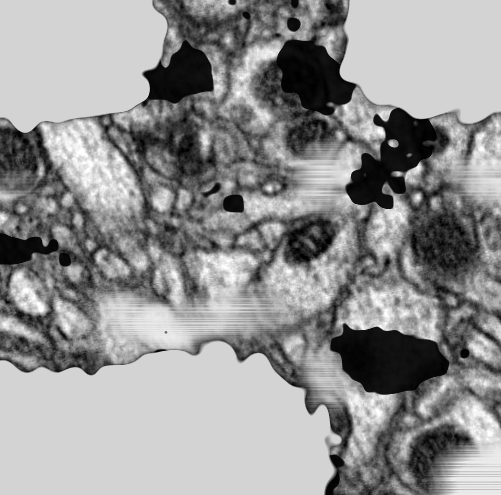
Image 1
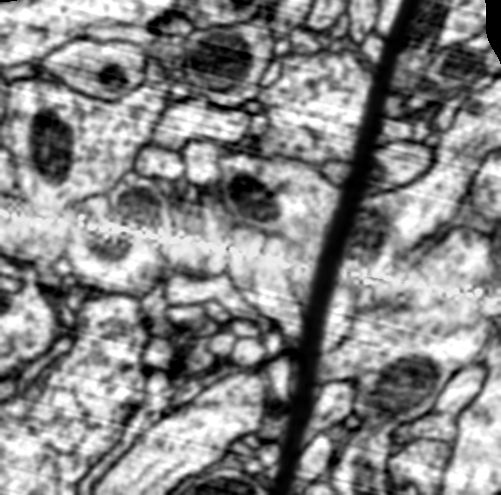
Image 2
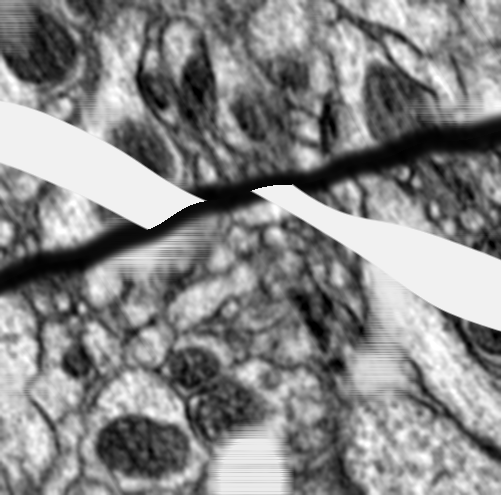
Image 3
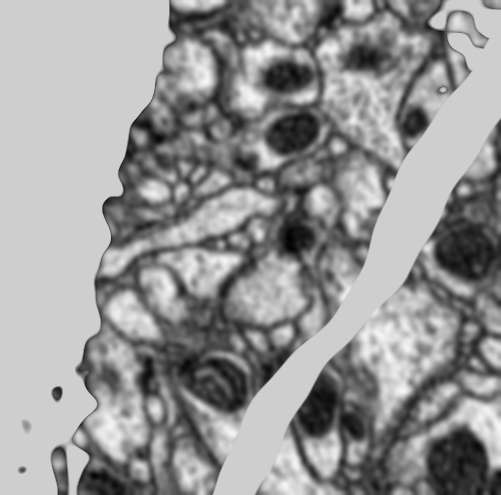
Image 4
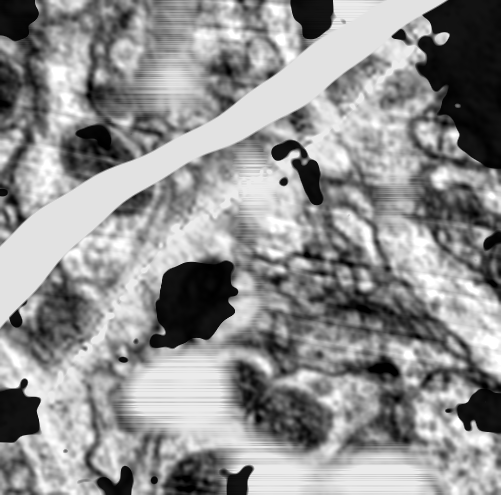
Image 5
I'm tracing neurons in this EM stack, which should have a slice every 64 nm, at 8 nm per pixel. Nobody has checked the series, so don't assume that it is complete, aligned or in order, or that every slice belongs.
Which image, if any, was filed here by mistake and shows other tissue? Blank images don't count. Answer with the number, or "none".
none

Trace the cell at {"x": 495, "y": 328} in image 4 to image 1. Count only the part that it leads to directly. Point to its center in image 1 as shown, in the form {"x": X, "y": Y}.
{"x": 491, "y": 324}

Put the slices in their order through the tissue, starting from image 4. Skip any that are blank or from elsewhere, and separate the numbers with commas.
4, 2, 1, 3, 5

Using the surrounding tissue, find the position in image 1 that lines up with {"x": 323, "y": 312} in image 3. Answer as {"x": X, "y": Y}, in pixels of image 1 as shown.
{"x": 183, "y": 168}

